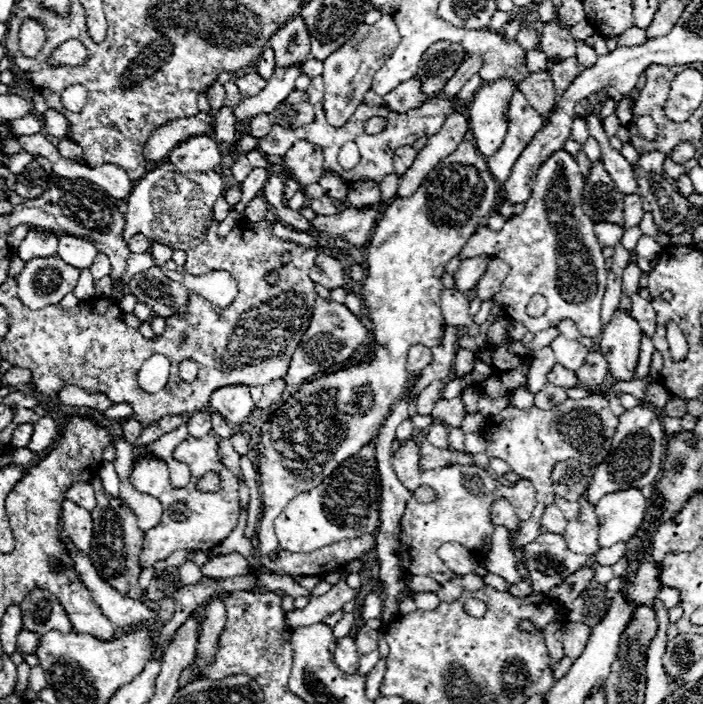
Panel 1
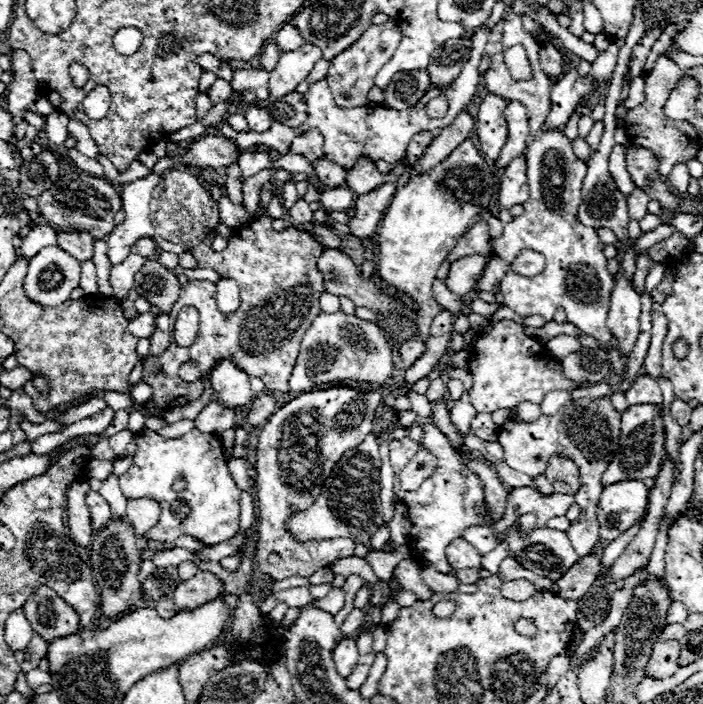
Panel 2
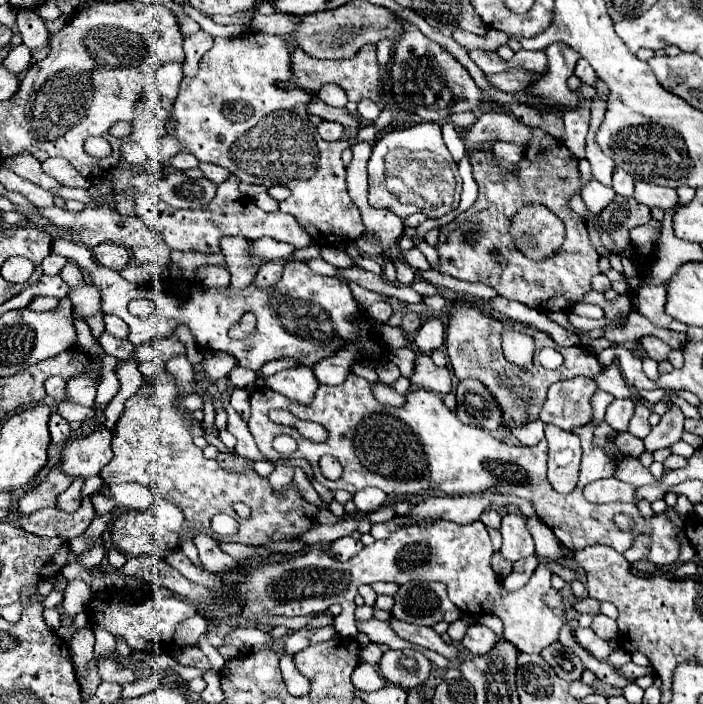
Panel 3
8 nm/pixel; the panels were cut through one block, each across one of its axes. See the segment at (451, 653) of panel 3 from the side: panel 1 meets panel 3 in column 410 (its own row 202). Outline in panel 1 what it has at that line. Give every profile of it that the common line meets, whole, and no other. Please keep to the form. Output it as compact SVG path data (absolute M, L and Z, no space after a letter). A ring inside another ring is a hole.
M638 194L624 196L624 222L626 222L626 228L638 226L640 220L642 220L642 216L644 216L642 198Z

